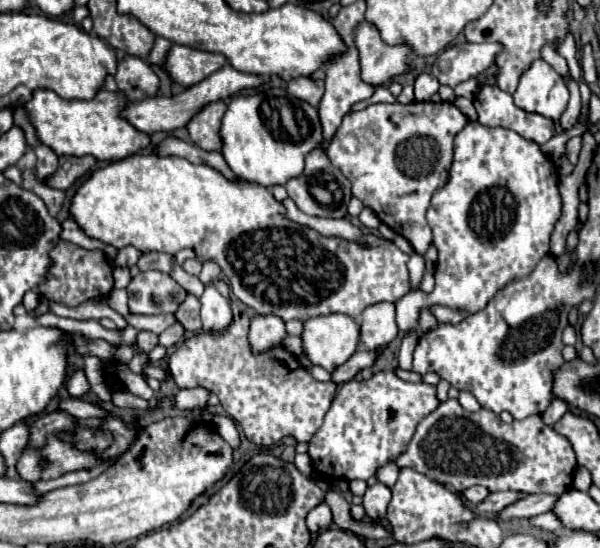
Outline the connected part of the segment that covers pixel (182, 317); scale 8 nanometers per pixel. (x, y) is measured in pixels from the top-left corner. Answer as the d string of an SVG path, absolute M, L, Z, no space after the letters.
M192 294L186 296L186 300L180 304L178 312L176 312L176 320L190 332L198 332L202 328L200 322L200 300Z

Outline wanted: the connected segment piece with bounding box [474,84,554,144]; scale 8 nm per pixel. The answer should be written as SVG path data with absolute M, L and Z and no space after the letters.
M482 84L474 108L478 112L478 122L484 126L500 126L518 132L526 140L536 144L546 144L554 136L554 122L540 118L540 114L530 114L518 108L512 94L500 90L496 84Z

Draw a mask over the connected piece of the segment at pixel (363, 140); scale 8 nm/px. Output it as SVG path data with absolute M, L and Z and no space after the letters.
M410 102L410 104L372 104L360 112L352 112L342 120L330 148L326 150L330 162L352 182L352 194L390 226L404 236L414 252L424 254L432 244L432 232L426 222L426 210L432 194L448 180L448 166L452 162L452 148L456 134L468 124L468 118L452 102Z

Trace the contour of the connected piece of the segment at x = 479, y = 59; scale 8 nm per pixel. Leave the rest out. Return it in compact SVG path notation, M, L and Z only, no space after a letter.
M490 42L454 44L436 56L432 66L432 76L440 84L454 88L472 76L480 76L490 64L494 64L498 52L500 44L490 44Z

